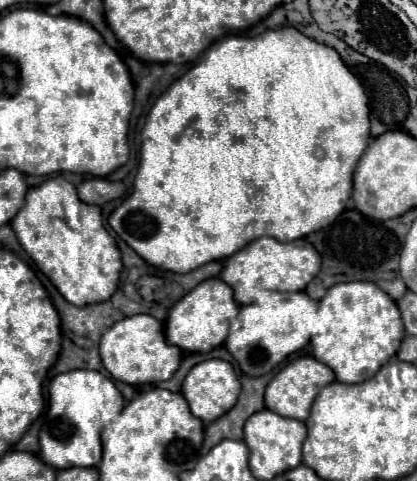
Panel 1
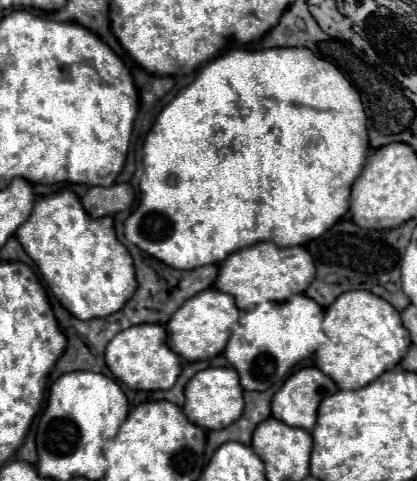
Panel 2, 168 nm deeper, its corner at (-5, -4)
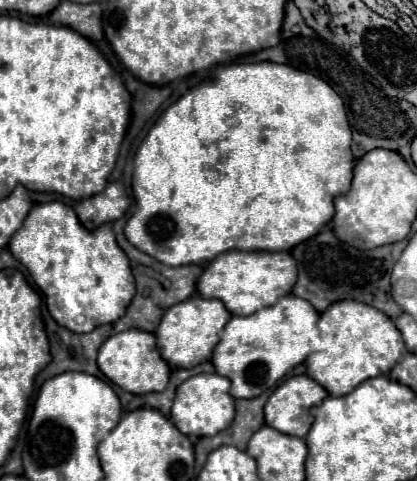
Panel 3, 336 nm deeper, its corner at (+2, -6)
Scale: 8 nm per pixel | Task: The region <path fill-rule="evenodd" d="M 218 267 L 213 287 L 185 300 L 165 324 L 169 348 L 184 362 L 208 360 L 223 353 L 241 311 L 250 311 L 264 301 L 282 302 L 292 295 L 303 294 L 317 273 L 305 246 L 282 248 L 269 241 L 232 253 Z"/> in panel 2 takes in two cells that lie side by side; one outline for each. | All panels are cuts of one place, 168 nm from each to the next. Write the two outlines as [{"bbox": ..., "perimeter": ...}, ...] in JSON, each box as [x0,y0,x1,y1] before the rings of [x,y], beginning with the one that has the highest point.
[{"bbox":[213,242,316,311],"perimeter":[[[258,242],[232,253],[218,266],[213,287],[227,292],[240,311],[250,311],[264,301],[282,302],[295,294],[303,294],[316,277],[316,266],[305,246],[282,248],[274,242]]]},{"bbox":[165,287,240,362],"perimeter":[[[215,287],[201,290],[189,300],[185,300],[165,324],[169,348],[180,355],[184,362],[212,359],[224,352],[225,344],[228,343],[240,314],[235,300],[227,292]]]}]

